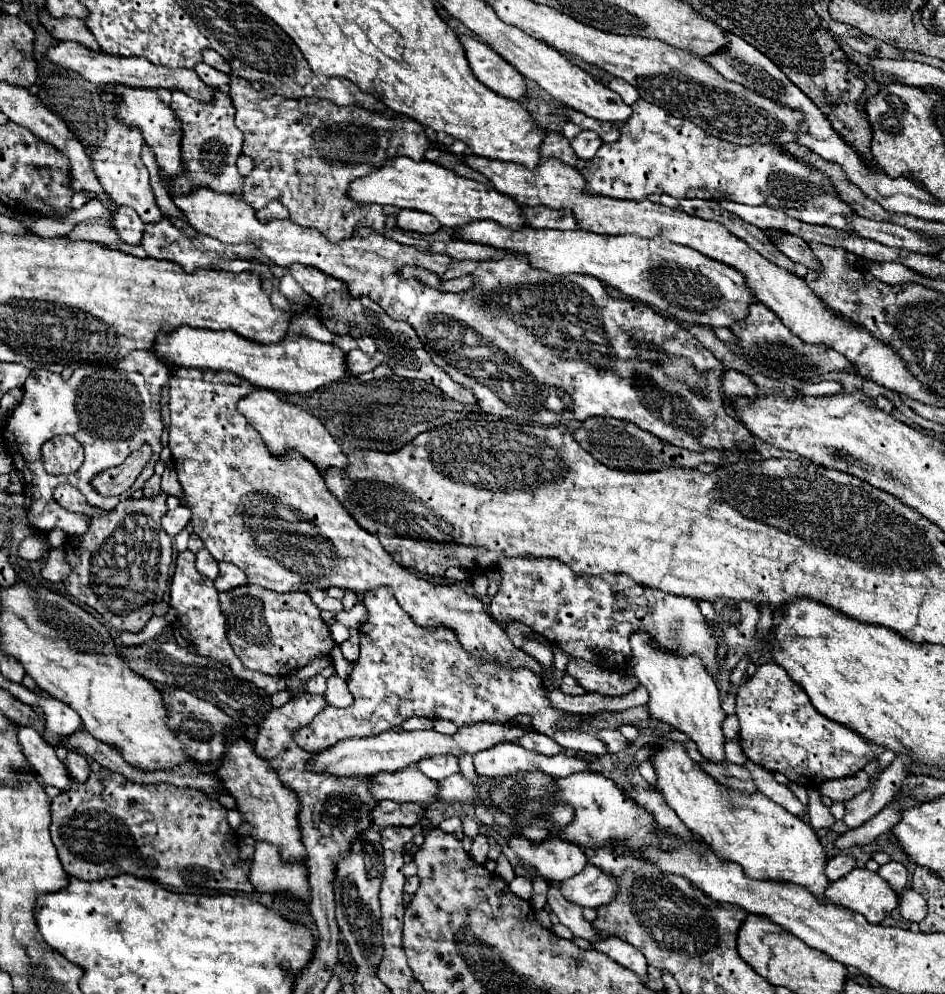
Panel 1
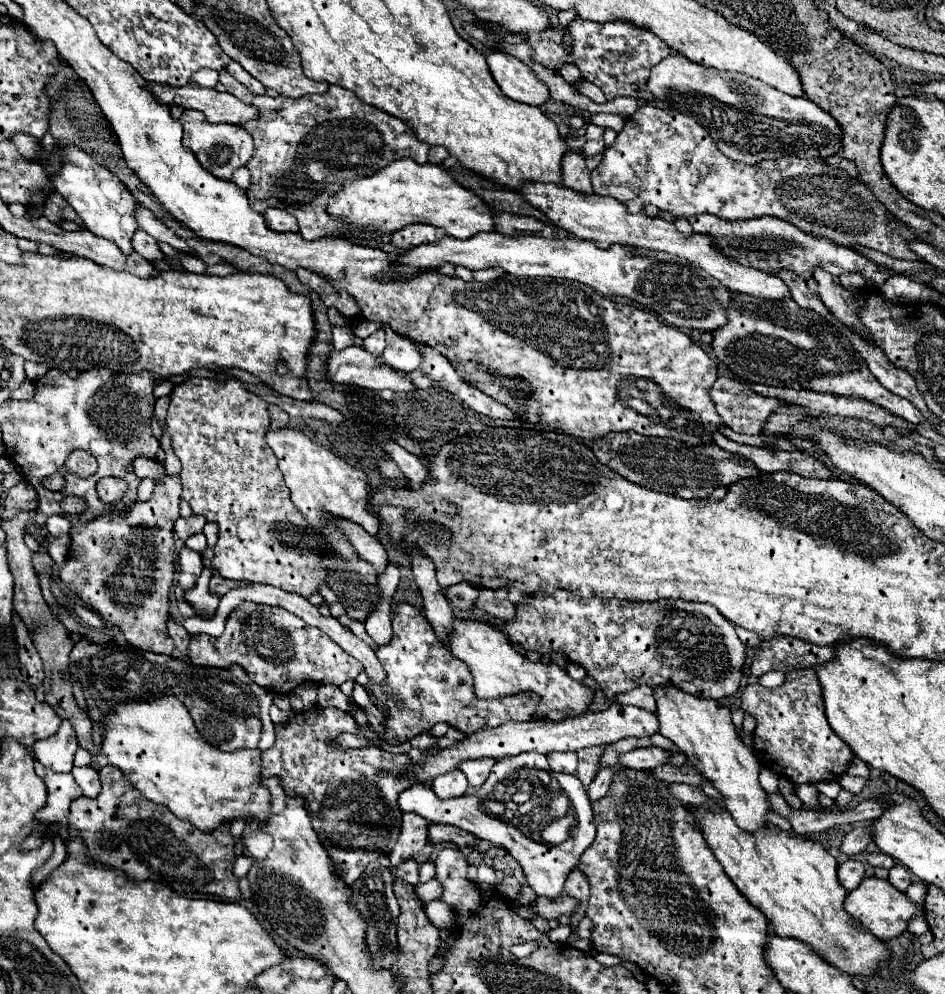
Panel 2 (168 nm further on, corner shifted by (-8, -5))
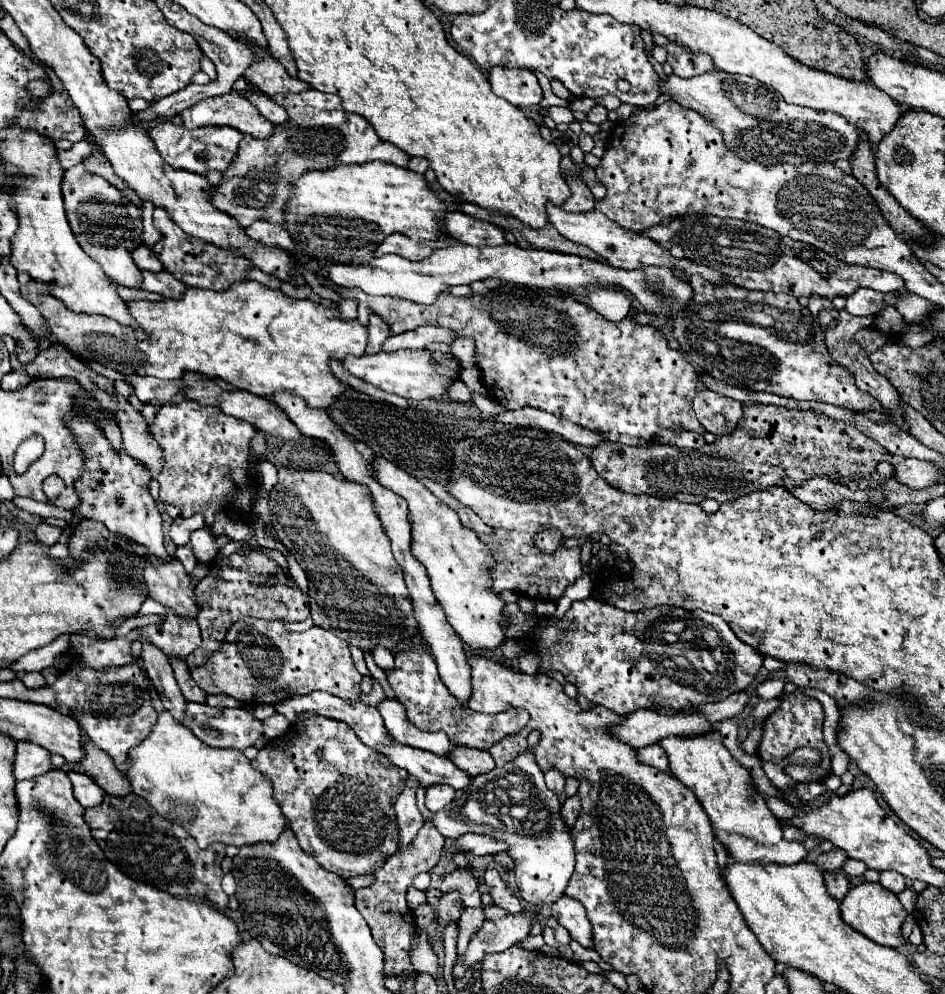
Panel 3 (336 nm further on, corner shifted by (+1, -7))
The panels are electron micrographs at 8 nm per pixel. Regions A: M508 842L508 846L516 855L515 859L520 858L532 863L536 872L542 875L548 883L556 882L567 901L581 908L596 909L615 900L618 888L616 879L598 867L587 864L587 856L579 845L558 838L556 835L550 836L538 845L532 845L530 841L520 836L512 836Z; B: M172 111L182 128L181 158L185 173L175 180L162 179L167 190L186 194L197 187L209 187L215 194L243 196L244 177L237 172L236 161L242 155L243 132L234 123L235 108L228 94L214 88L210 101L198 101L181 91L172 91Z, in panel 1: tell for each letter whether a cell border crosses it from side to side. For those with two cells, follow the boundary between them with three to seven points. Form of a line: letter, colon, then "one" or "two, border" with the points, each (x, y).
A: two, border (586, 863), (577, 874), (571, 875), (557, 883)
B: one

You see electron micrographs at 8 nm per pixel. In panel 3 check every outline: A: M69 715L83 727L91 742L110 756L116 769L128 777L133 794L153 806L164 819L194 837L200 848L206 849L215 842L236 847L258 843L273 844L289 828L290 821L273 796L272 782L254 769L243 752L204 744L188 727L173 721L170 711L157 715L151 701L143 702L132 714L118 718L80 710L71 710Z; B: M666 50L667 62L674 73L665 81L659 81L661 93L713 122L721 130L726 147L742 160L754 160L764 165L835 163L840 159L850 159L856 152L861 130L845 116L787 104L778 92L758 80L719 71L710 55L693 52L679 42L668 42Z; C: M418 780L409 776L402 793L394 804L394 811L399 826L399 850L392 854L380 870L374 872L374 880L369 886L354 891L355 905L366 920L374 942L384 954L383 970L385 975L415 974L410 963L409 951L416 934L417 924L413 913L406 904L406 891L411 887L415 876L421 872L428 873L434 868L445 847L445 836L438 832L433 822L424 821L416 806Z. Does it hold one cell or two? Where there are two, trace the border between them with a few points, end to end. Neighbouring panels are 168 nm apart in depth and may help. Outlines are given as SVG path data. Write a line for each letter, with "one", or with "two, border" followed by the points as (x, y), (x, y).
A: two, border (158, 715), (149, 733), (129, 751), (129, 765), (125, 774)
B: two, border (718, 71), (699, 73), (686, 78), (680, 77), (675, 73), (673, 74)
C: two, border (424, 821), (411, 840), (399, 849)

